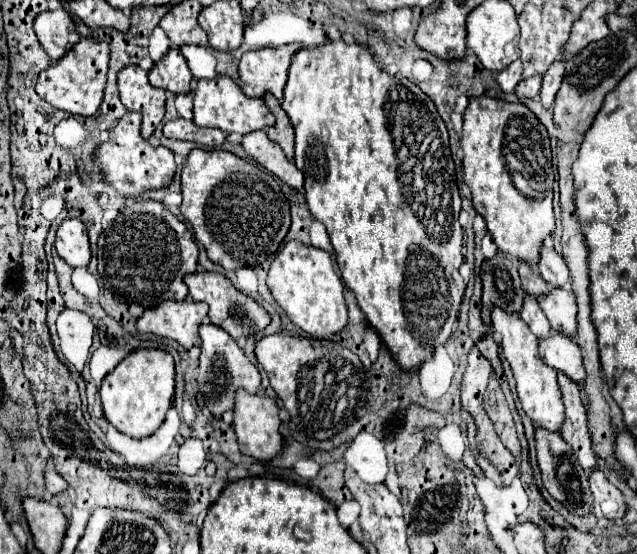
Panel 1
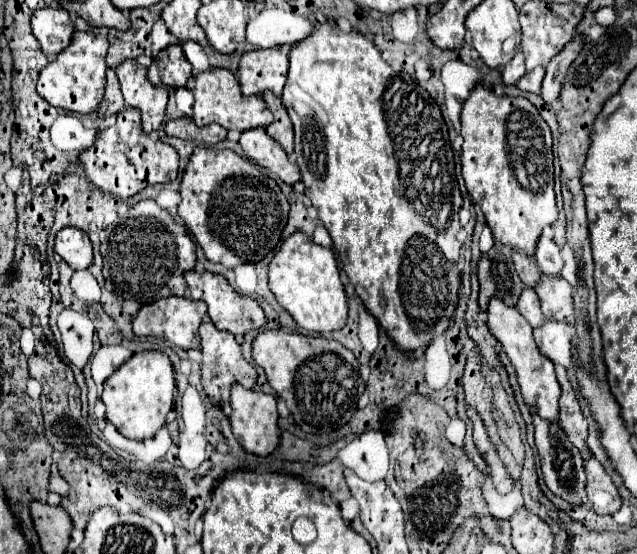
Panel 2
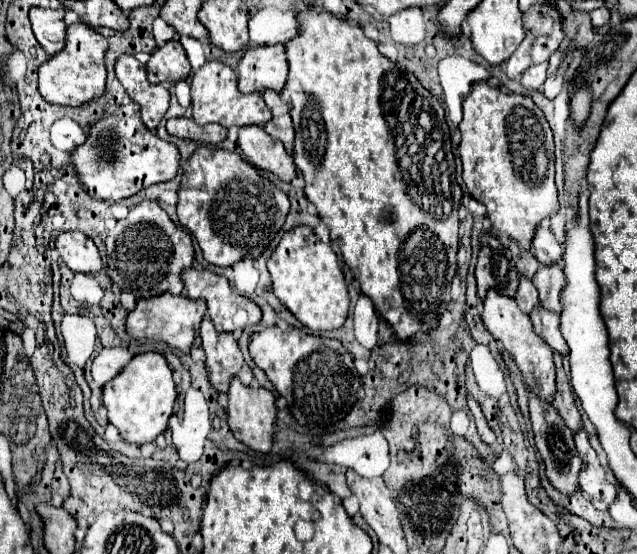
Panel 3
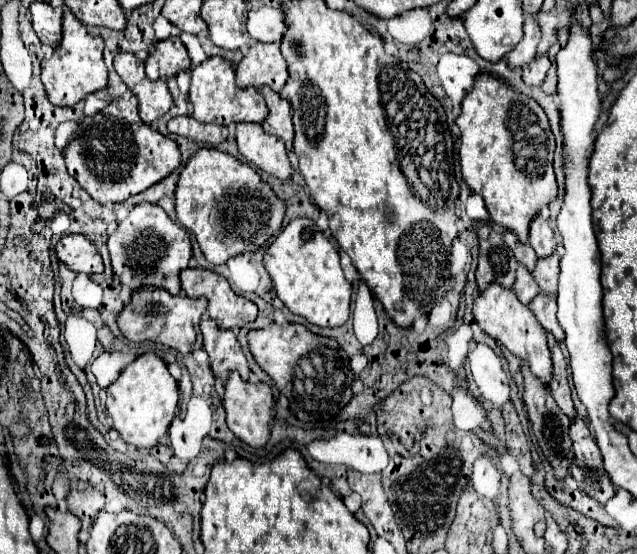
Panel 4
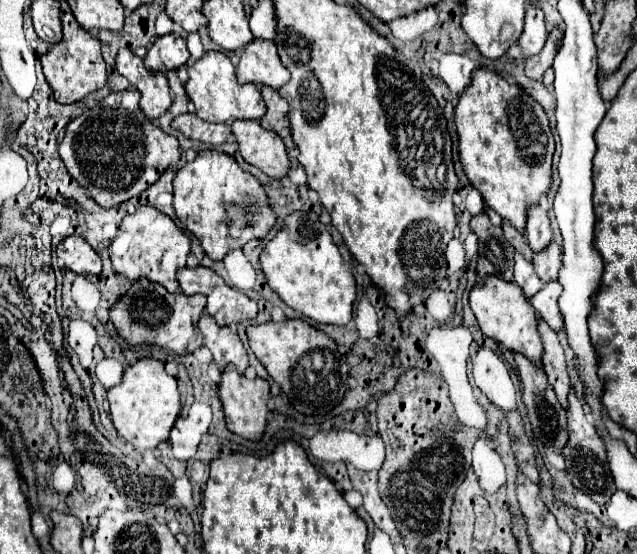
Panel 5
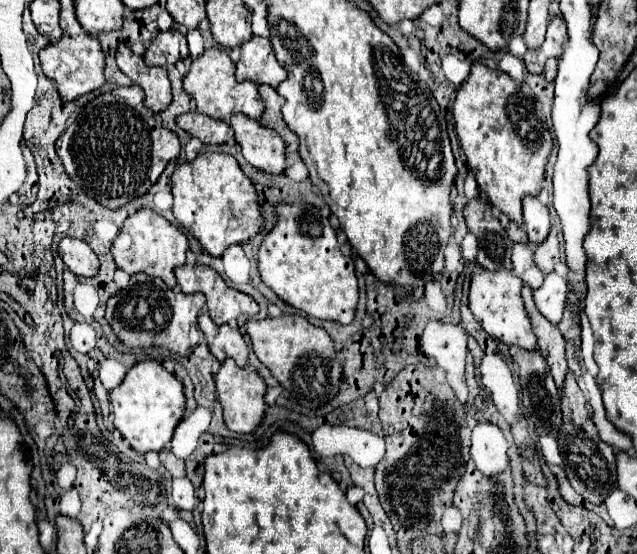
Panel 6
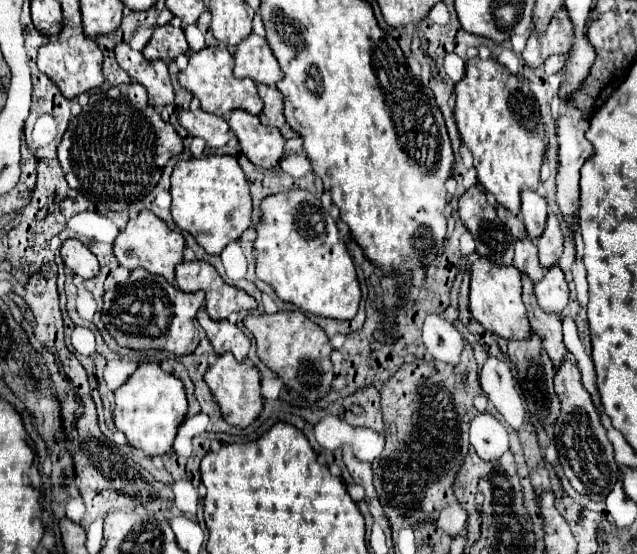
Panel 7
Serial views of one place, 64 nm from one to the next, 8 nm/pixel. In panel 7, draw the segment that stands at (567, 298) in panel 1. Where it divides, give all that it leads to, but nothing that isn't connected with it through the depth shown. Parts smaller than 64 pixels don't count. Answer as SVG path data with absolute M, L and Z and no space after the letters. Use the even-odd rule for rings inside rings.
M550 216L544 234L536 240L538 256L540 256L540 266L544 270L548 270L548 268L552 268L552 266L558 264L558 258L560 258L562 248L564 248L562 244L564 244L564 240L562 240L558 218L556 216Z

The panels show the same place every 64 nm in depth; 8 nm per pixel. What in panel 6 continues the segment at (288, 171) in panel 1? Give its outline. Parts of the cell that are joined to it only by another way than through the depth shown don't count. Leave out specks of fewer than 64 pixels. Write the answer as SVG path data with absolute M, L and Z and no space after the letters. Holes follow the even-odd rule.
M244 114L232 116L236 142L242 148L242 156L258 170L270 174L282 174L286 170L286 144L276 130L262 126L258 120Z

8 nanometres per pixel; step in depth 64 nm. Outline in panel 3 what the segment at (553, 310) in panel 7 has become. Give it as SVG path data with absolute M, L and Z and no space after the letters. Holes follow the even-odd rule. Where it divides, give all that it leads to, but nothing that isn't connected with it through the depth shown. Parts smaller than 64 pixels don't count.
M538 306L532 312L532 324L534 332L552 348L552 352L558 352L562 358L568 354L568 344L560 334L560 318L554 312L548 312L542 306Z

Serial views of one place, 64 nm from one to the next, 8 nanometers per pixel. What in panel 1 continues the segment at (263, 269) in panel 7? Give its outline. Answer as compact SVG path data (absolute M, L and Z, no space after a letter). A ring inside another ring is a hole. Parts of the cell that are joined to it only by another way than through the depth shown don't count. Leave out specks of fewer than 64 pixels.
M296 240L288 242L268 272L268 288L276 302L284 308L288 318L312 338L326 338L338 334L348 324L348 310L344 302L344 284L334 272L332 256L314 246L304 246Z

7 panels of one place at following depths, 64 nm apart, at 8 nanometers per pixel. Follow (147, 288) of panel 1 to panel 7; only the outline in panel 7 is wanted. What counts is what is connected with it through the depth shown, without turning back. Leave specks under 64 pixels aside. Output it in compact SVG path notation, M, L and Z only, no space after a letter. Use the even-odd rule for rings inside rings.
M142 210L136 218L130 218L126 228L114 240L114 256L120 266L128 270L144 268L150 274L164 276L168 282L174 282L174 266L184 260L182 254L184 254L184 236L176 230L170 230L170 226L150 210Z

